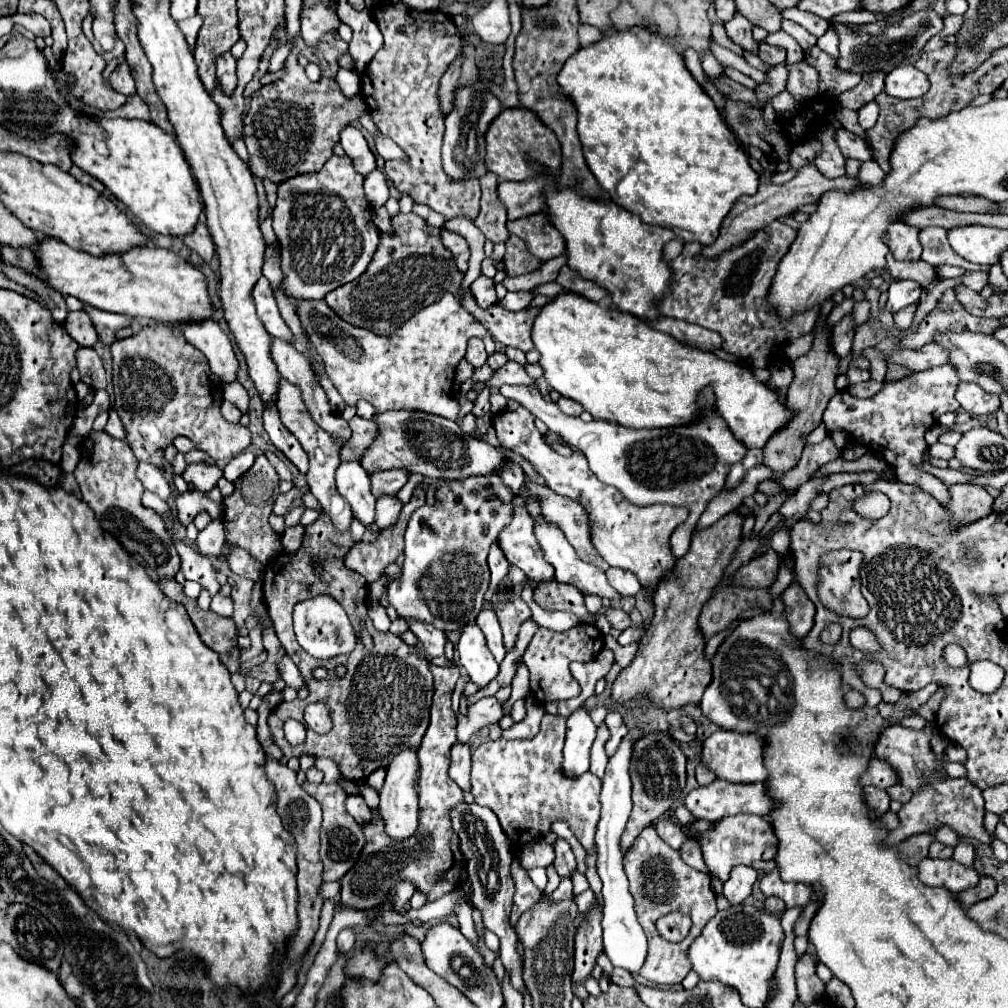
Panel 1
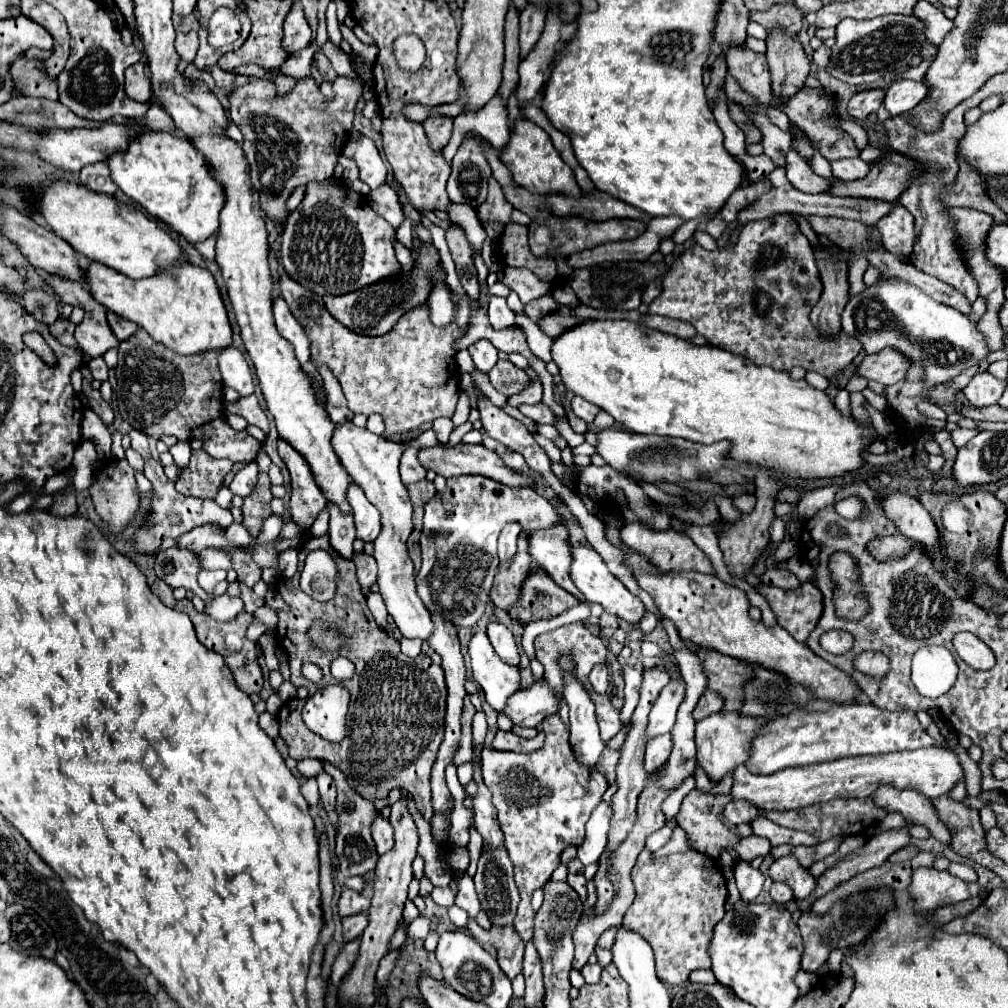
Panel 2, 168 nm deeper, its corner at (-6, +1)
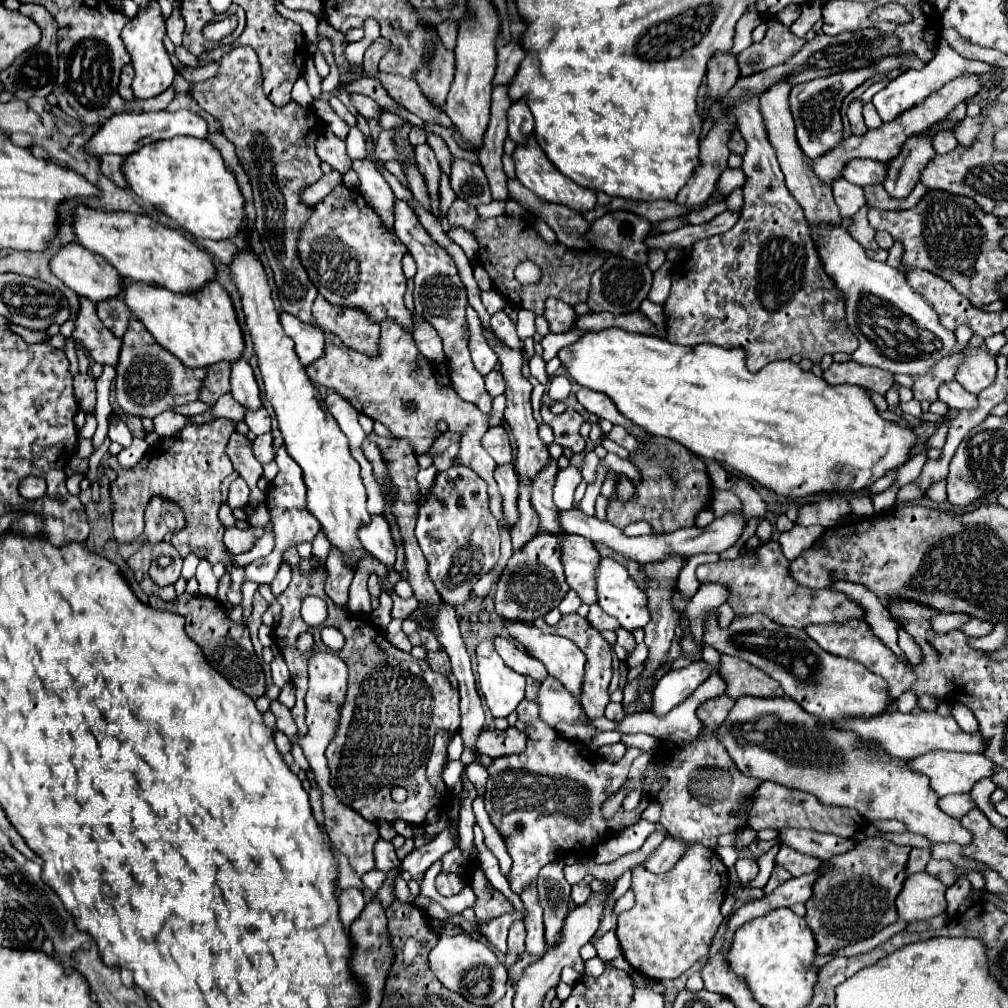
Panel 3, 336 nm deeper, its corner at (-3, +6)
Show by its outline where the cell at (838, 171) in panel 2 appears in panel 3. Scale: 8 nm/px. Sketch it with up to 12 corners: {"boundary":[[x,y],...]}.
{"boundary":[[853,159],[843,177],[859,187],[883,183],[887,163]]}

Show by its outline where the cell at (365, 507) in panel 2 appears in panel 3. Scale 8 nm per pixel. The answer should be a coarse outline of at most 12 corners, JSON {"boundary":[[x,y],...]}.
{"boundary":[[371,517],[359,539],[395,569],[395,545],[385,517]]}

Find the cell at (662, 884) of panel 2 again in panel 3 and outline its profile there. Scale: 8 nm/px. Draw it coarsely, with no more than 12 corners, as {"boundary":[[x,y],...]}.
{"boundary":[[691,843],[665,875],[633,867],[625,959],[677,979],[709,953],[727,867]]}

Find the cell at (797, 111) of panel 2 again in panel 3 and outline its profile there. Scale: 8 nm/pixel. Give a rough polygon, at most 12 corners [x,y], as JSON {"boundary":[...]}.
{"boundary":[[885,57],[869,69],[795,85],[789,95],[797,143],[817,159],[843,139],[839,107],[875,73],[917,57]]}

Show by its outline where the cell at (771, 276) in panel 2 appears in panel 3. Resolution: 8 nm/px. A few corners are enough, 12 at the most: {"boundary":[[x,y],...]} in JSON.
{"boundary":[[741,99],[745,205],[697,241],[667,341],[747,369],[853,353],[845,299]]}

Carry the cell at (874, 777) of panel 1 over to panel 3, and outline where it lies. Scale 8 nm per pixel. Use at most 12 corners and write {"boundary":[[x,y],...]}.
{"boundary":[[931,751],[909,765],[939,797],[969,793],[995,765],[985,755]]}

